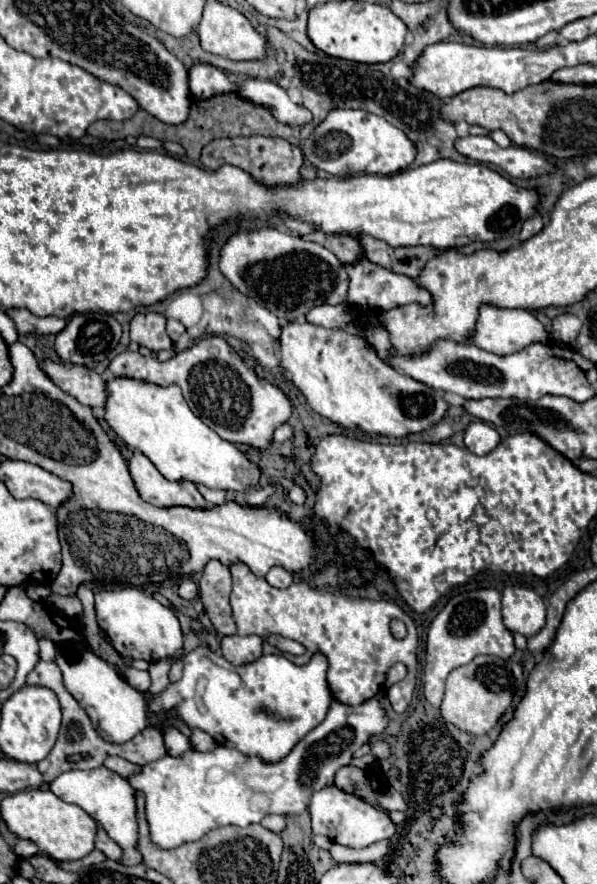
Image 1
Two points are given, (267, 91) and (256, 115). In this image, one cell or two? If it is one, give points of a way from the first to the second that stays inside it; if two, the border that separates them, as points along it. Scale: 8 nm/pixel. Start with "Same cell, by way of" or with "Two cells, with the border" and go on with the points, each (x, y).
Two cells, with the border (238, 93), (242, 98), (267, 108), (276, 117), (276, 120), (288, 124), (288, 126), (297, 126), (300, 129)

